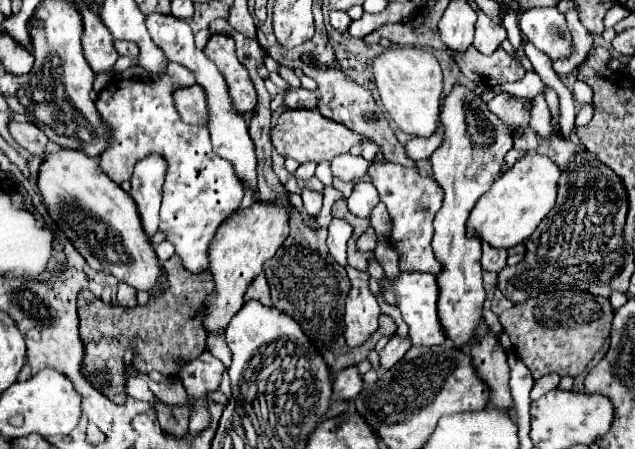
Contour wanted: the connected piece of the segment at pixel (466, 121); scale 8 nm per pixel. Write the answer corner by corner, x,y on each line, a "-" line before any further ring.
456,85
452,93
444,97
442,123
446,127
444,143
430,157
434,179
444,191
442,207
434,219
436,233
432,239
434,257
442,265
440,273
436,275
440,291
438,319
446,339
450,339
456,349
464,349
476,339
482,321
482,305
486,299
480,267
482,243
476,241
476,237
466,237
466,219
476,201
492,187
494,179
500,175
504,155
508,149
512,149
512,131
494,113
488,111
478,93
472,93
462,85

